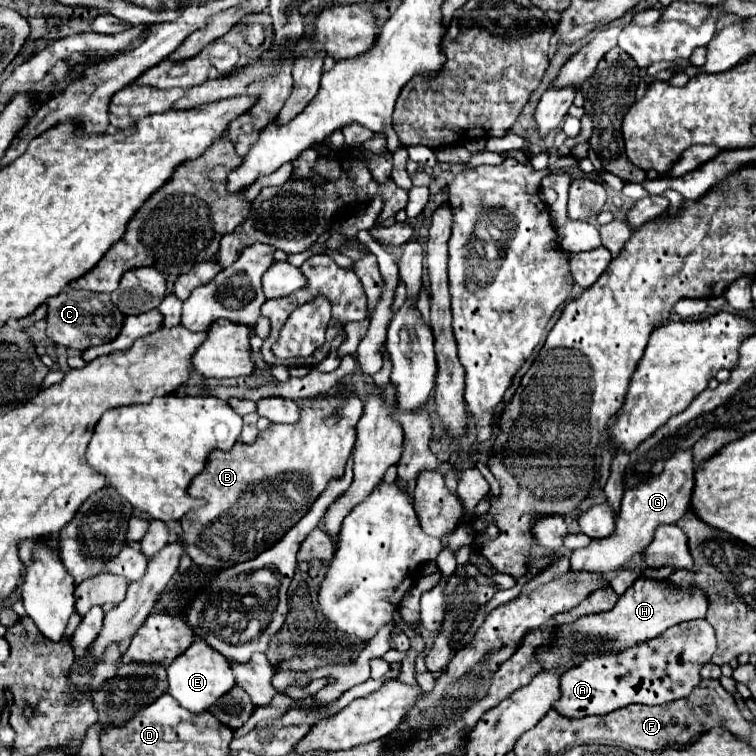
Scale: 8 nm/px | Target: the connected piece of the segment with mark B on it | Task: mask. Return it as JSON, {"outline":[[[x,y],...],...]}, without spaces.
{"outline":[[[337,392],[335,396],[305,404],[301,408],[299,424],[273,424],[267,432],[259,434],[253,444],[237,442],[225,454],[215,450],[209,456],[203,474],[199,474],[187,490],[191,498],[205,500],[205,506],[187,512],[181,518],[183,532],[179,540],[193,564],[213,570],[223,566],[229,568],[259,556],[259,552],[269,550],[279,538],[283,538],[285,532],[307,514],[311,504],[323,494],[329,482],[343,476],[345,462],[355,444],[355,424],[361,418],[361,412],[363,404],[357,394]]]}

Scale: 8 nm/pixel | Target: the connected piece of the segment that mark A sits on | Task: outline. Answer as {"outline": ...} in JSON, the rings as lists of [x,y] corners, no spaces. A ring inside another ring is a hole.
{"outline":[[[689,620],[675,624],[657,638],[633,646],[631,650],[583,662],[581,666],[575,666],[573,670],[561,674],[561,698],[551,708],[567,718],[583,718],[605,716],[635,702],[657,706],[687,698],[693,692],[693,688],[699,686],[699,672],[711,660],[713,652],[715,632],[707,620]]]}

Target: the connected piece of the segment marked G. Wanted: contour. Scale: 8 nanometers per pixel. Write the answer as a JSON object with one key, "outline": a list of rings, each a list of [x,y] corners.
{"outline":[[[679,450],[675,458],[667,460],[665,470],[639,484],[635,490],[627,490],[621,500],[621,510],[619,510],[619,522],[617,528],[619,532],[613,532],[607,538],[591,540],[589,546],[573,550],[571,554],[571,572],[593,572],[599,576],[623,570],[625,564],[639,552],[645,552],[645,548],[653,542],[653,534],[657,526],[661,524],[677,524],[679,518],[685,516],[689,510],[689,496],[693,490],[693,458],[691,450]]]}

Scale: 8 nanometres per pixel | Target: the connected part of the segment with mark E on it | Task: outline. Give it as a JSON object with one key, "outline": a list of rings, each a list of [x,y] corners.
{"outline":[[[195,640],[181,656],[173,660],[173,664],[167,668],[167,678],[169,678],[169,694],[187,710],[191,712],[203,712],[219,696],[229,692],[235,686],[235,676],[231,670],[231,662],[213,650],[205,640]]]}

